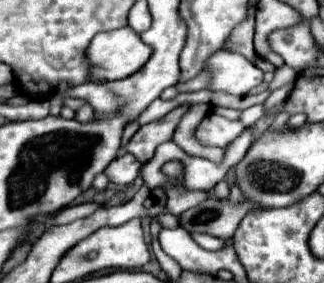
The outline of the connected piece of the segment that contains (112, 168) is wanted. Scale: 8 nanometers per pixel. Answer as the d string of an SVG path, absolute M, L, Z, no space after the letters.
M127 153L115 157L113 163L109 163L109 167L105 169L105 175L117 185L131 185L139 175L139 171L141 171L141 161Z

